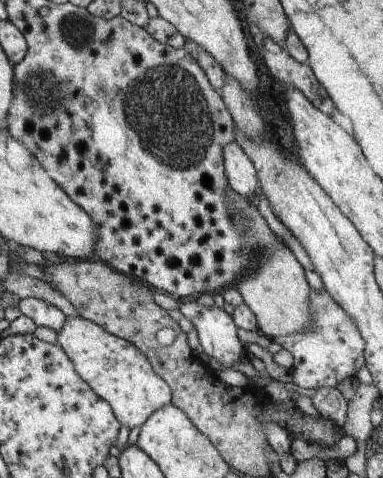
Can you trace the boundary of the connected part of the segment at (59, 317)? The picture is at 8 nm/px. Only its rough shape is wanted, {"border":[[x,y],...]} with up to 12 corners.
{"border":[[27,297],[22,314],[37,327],[57,333],[65,324],[63,311],[45,299]]}

